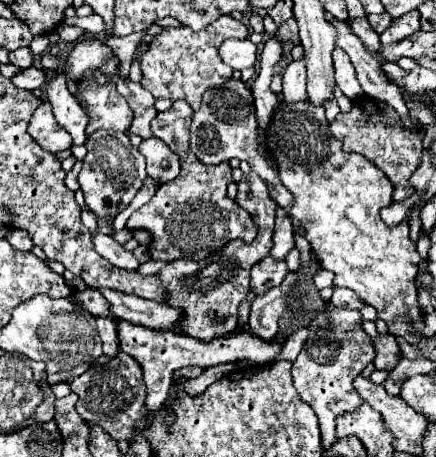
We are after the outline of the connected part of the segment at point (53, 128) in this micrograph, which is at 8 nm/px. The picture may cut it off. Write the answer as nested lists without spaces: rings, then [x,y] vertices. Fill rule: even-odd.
[[[42,98],[42,104],[34,110],[28,134],[36,140],[38,146],[42,146],[52,154],[58,154],[72,146],[72,136],[56,122],[50,102],[46,98]]]

